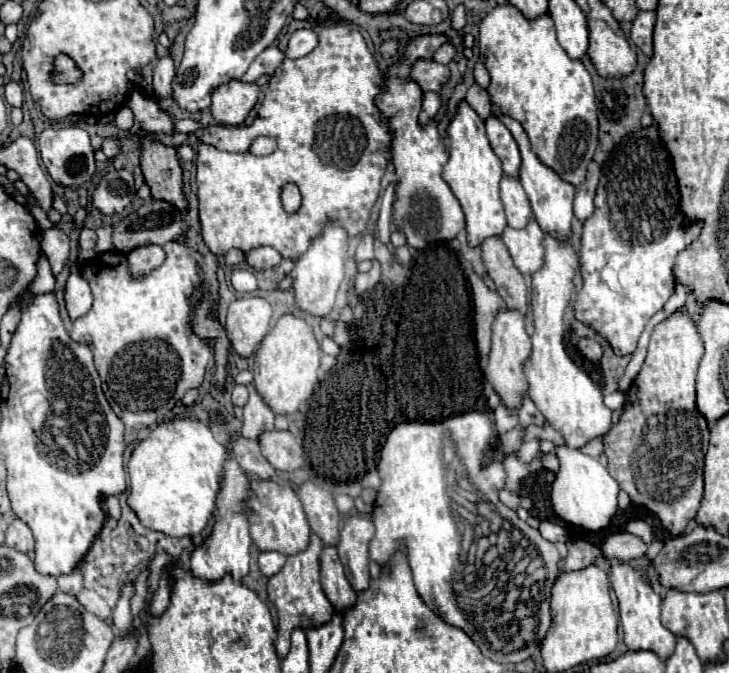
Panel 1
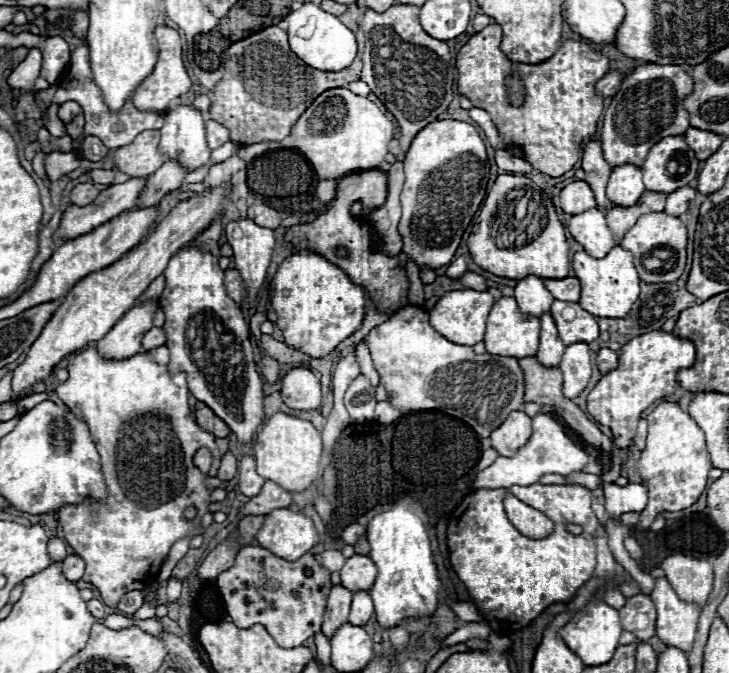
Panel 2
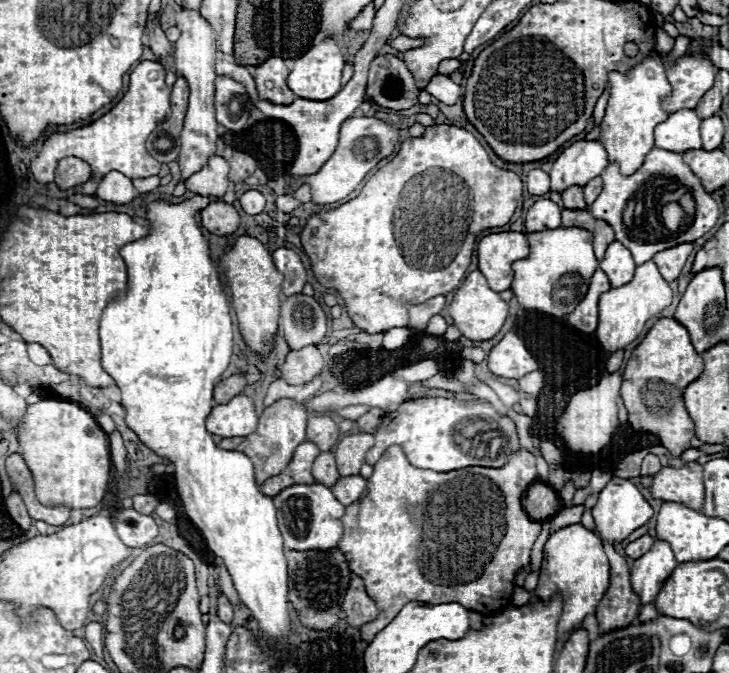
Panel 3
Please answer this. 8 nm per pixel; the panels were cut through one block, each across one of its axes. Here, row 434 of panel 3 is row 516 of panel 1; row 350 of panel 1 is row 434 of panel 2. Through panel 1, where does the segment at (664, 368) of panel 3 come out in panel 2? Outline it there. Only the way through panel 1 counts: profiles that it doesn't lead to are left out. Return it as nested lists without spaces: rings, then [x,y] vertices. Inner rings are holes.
[[[662,402],[646,416],[646,420],[648,440],[636,464],[638,474],[648,488],[648,506],[640,512],[640,518],[656,518],[660,512],[678,512],[690,508],[704,492],[712,464],[702,430],[678,404]]]

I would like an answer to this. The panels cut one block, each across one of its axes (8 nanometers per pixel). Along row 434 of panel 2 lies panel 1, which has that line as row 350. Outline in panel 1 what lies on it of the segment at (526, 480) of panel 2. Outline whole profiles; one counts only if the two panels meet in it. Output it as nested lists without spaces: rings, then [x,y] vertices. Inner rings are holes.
[[[544,234],[542,246],[546,250],[544,264],[538,272],[532,274],[532,316],[534,316],[534,334],[532,334],[532,352],[524,362],[524,374],[528,382],[528,396],[544,418],[562,432],[570,448],[580,448],[596,436],[604,436],[612,426],[612,410],[604,406],[600,386],[590,378],[590,374],[578,366],[566,350],[566,328],[564,312],[574,292],[574,276],[580,270],[580,258],[570,240],[558,240],[552,234]]]

